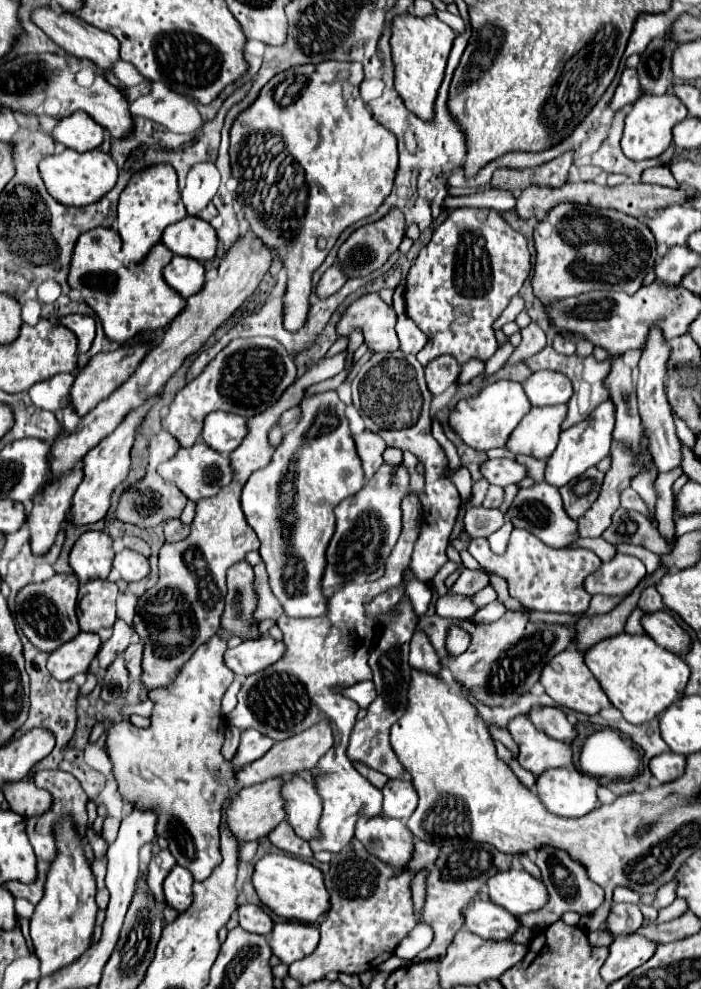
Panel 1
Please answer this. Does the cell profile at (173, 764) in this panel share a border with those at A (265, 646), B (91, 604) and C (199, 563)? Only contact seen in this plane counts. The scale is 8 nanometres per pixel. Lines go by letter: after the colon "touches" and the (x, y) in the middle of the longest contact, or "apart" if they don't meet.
A: touches (226, 663)
B: apart
C: touches (182, 665)

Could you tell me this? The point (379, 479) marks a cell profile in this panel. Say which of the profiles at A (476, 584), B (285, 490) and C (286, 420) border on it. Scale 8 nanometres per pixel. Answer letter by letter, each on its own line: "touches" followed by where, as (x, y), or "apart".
A: apart
B: touches (335, 527)
C: apart

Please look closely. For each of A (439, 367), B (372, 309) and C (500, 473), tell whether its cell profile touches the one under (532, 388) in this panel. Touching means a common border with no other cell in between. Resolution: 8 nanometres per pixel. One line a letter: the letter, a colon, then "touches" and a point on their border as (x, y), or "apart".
A: apart
B: apart
C: apart

